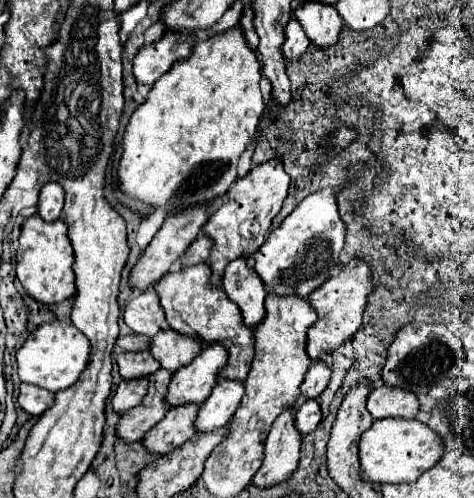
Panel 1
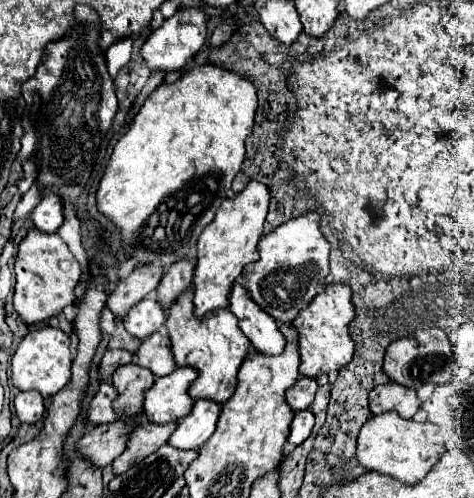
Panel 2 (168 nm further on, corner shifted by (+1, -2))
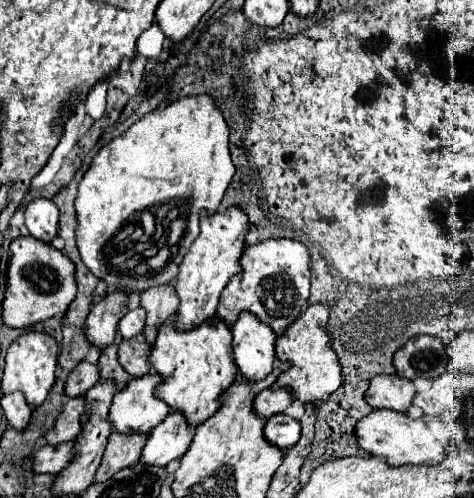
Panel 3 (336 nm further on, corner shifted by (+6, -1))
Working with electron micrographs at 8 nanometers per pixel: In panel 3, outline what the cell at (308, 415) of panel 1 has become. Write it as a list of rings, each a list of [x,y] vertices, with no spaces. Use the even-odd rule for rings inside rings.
[[[278,413],[276,417],[270,417],[266,427],[264,427],[266,439],[270,443],[278,445],[280,449],[294,447],[298,443],[298,439],[300,439],[300,431],[302,431],[300,421],[296,421],[290,415],[284,415],[284,413]]]

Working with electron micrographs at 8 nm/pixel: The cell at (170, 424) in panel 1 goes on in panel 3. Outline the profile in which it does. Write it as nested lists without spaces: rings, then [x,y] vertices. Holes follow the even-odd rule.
[[[112,433],[96,481],[110,479],[120,469],[136,463],[144,449],[144,441],[148,441],[148,433]]]

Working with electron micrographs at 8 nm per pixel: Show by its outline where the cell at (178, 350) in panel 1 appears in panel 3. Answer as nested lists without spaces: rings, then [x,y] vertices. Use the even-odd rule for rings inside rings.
[[[140,333],[140,335],[120,343],[118,359],[132,377],[144,377],[144,375],[152,373],[152,365],[148,361],[150,351],[152,351],[152,345],[148,345],[148,341],[144,341],[144,335]]]

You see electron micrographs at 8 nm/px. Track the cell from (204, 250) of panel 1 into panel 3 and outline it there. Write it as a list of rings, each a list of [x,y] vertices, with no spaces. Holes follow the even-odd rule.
[[[160,285],[160,287],[146,289],[140,293],[140,299],[142,299],[142,307],[148,313],[144,335],[146,335],[148,343],[154,343],[156,333],[158,333],[160,325],[164,323],[164,319],[168,319],[170,315],[174,315],[178,311],[180,299],[176,297],[174,285]]]

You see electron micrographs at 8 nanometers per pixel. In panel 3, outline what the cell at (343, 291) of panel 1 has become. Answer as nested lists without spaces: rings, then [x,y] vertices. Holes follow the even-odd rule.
[[[314,303],[304,313],[300,313],[300,317],[296,317],[296,321],[288,329],[284,329],[284,333],[276,341],[276,357],[280,361],[290,361],[292,367],[280,373],[280,377],[272,385],[274,389],[290,387],[296,399],[300,399],[302,403],[318,403],[328,399],[328,395],[342,385],[340,359],[332,349],[332,339],[326,329],[328,317],[330,317],[330,305]]]

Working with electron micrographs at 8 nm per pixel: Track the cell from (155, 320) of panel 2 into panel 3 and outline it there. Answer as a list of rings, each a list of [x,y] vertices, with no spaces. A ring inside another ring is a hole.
[[[136,307],[136,309],[128,311],[128,313],[120,319],[118,331],[120,331],[120,335],[122,335],[124,339],[130,339],[130,337],[142,333],[144,321],[146,321],[146,311],[144,311],[142,307]]]

